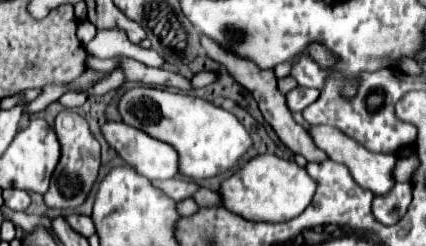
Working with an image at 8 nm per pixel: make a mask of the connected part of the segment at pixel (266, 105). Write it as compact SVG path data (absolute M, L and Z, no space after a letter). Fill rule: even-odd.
M202 36L200 42L202 42L204 54L206 54L208 58L212 58L212 60L218 62L218 64L222 64L222 66L232 74L232 78L234 78L238 84L242 84L244 88L248 88L248 90L252 92L252 96L256 98L258 108L260 108L264 120L274 128L274 132L278 134L278 138L280 138L294 154L302 154L308 162L324 162L324 160L328 158L328 154L326 154L324 150L320 150L320 148L314 144L314 140L312 140L312 136L308 134L308 130L304 130L302 126L298 126L298 124L294 122L292 114L288 112L288 106L286 106L284 96L282 96L282 94L278 92L278 88L276 88L276 76L274 76L272 70L260 70L260 68L256 68L256 66L254 66L252 62L248 62L248 60L238 60L238 56L226 54L218 44L212 44L212 40L206 40L206 36Z

